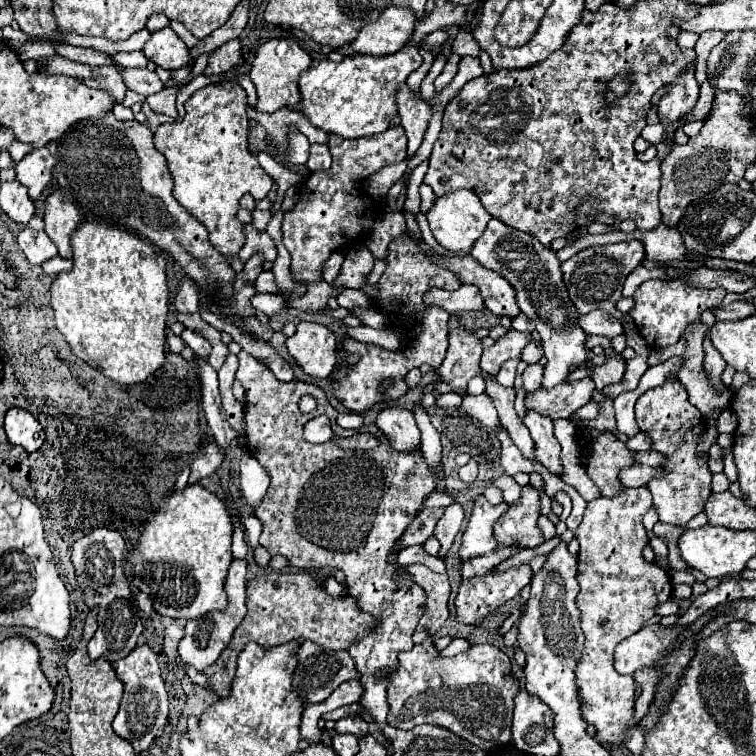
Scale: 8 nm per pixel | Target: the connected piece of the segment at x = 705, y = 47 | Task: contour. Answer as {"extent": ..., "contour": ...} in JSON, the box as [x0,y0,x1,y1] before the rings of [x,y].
{"extent":[695,32,725,84],"contour":[[[705,32],[699,36],[697,44],[695,44],[695,52],[697,52],[697,68],[695,68],[695,78],[698,84],[703,84],[703,80],[707,78],[707,58],[709,52],[715,44],[719,44],[725,38],[725,32]]]}

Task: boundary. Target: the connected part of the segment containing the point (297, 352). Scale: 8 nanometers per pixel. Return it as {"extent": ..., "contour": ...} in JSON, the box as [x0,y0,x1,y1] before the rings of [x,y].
{"extent":[287,322,337,378],"contour":[[[299,322],[297,332],[287,338],[287,348],[297,364],[315,378],[327,378],[337,362],[337,338],[325,324]]]}

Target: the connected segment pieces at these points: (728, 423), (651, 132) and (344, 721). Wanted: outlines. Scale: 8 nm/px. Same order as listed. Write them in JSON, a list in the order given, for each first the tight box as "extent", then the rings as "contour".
[{"extent":[717,408,737,434],"contour":[[[725,408],[721,410],[719,418],[717,418],[717,432],[725,432],[725,434],[733,434],[737,428],[737,416],[733,410]]]},{"extent":[641,124,663,144],"contour":[[[647,124],[647,126],[643,128],[641,136],[643,136],[645,140],[649,140],[651,144],[657,144],[657,142],[661,140],[661,136],[663,136],[663,130],[661,130],[661,126],[659,126],[659,124],[655,124],[655,126]]]},{"extent":[335,716,367,736],"contour":[[[347,716],[347,718],[341,718],[335,722],[335,730],[339,734],[355,734],[355,736],[365,736],[367,732],[367,722],[361,718],[361,716]]]}]

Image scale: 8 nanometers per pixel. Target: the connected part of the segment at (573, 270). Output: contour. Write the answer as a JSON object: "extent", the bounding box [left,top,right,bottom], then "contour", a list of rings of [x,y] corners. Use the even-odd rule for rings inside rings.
{"extent":[561,240,645,318],"contour":[[[639,240],[619,242],[619,244],[607,244],[607,246],[593,246],[585,248],[567,262],[561,264],[563,282],[567,284],[567,290],[571,292],[571,300],[577,306],[579,314],[589,314],[591,310],[605,310],[619,318],[619,310],[615,308],[617,300],[621,298],[623,282],[629,272],[633,272],[645,258],[643,244]],[[571,274],[573,274],[573,286],[571,286]]]}

